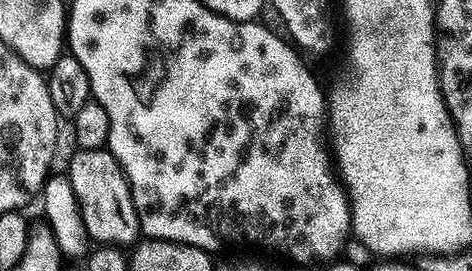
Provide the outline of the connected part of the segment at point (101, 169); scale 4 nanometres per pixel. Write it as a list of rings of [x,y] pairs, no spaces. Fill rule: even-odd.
[[[107,147],[86,150],[81,148],[67,161],[66,179],[76,195],[76,205],[80,207],[82,222],[89,237],[100,246],[132,246],[141,239],[140,215],[132,197],[124,167],[116,161],[116,155]]]

